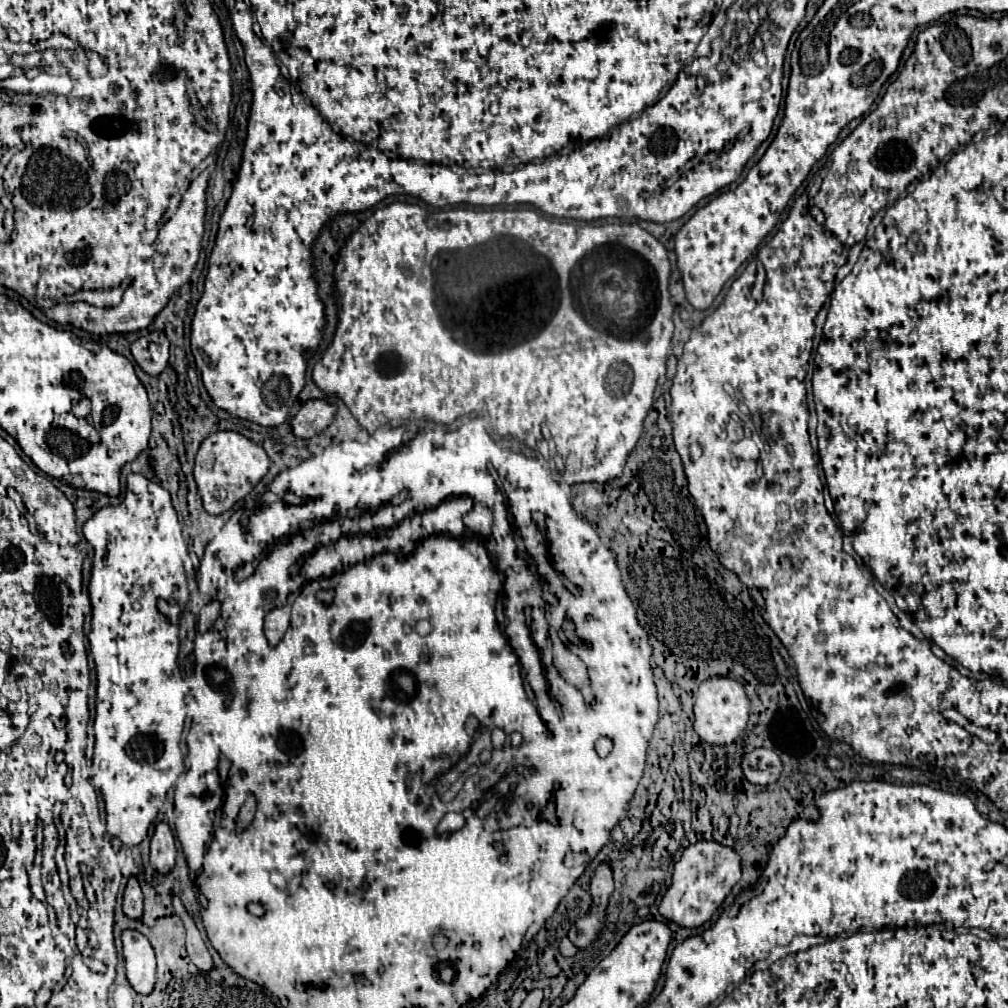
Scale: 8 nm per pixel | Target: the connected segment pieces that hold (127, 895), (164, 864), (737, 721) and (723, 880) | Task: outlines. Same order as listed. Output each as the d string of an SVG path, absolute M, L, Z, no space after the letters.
M129 877L127 881L125 893L123 893L123 913L131 919L137 919L143 915L143 893L135 877Z
M157 823L151 837L151 867L159 873L169 873L175 865L175 837L167 823Z
M709 677L699 685L697 701L695 701L695 723L693 729L697 735L709 745L727 745L733 743L747 727L749 719L749 699L743 683L729 677Z
M697 841L695 845L689 845L683 851L681 859L675 863L673 883L659 905L659 913L681 927L701 927L721 907L721 903L739 879L741 857L735 849L717 841Z

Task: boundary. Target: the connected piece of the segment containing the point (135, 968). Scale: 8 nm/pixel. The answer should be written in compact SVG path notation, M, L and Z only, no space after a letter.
M125 929L123 935L123 957L127 979L137 993L151 993L155 985L155 953L145 935L135 929Z

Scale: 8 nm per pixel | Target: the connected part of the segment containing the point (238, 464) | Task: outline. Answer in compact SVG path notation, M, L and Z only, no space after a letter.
M217 431L203 439L197 455L193 475L197 481L197 491L203 499L203 507L211 515L219 515L231 509L239 499L243 499L269 471L269 457L261 445L247 439L235 431Z

